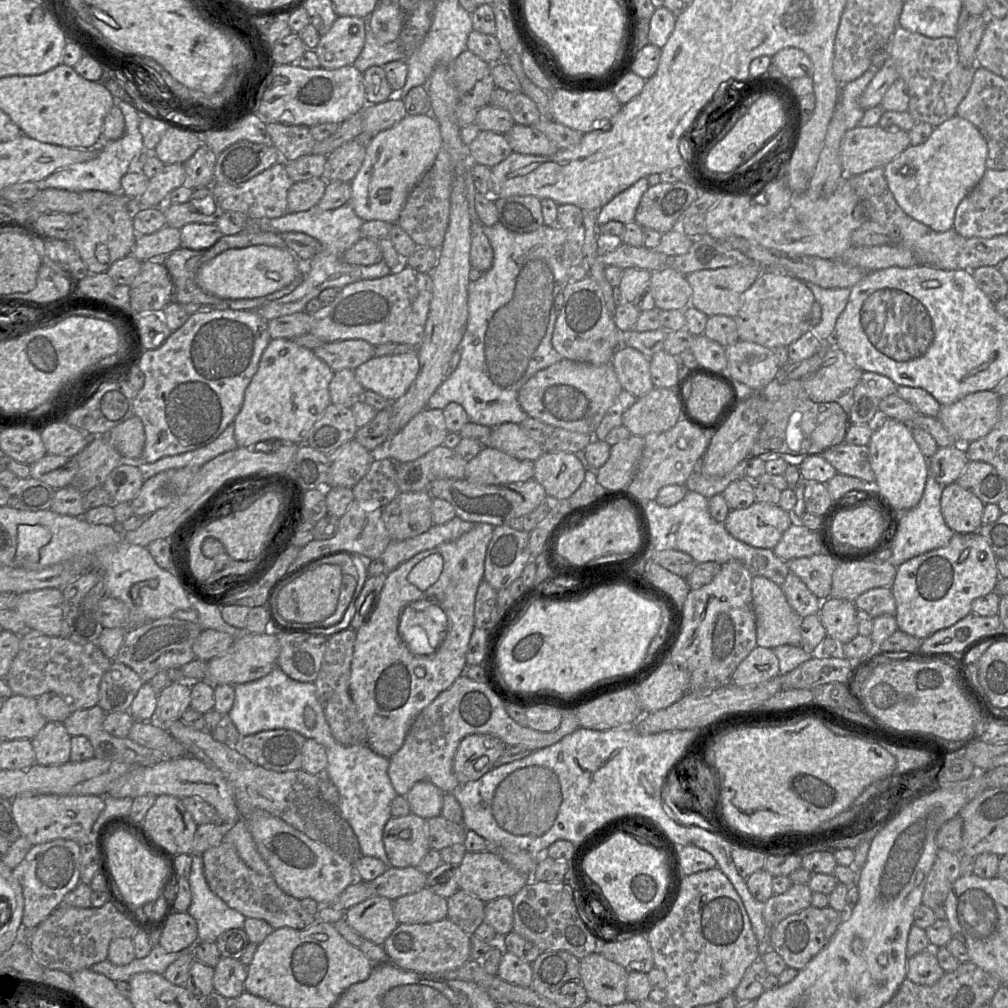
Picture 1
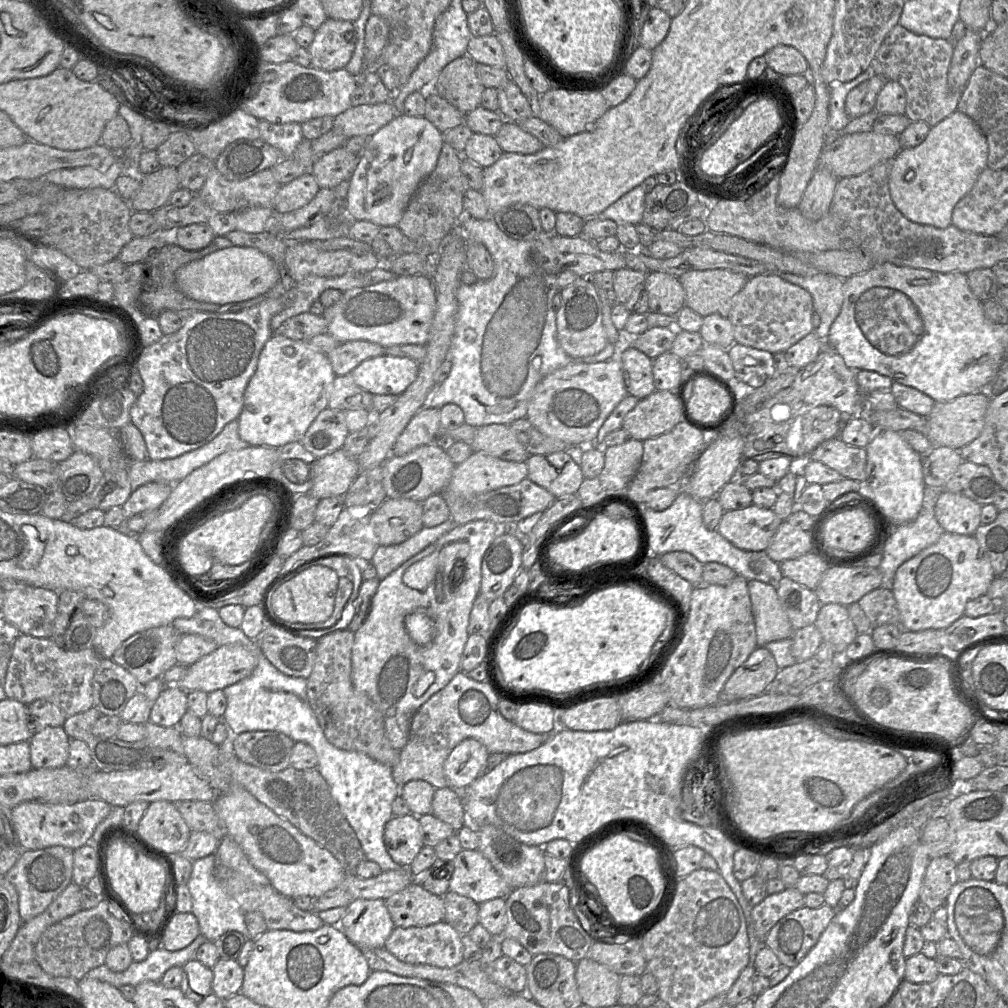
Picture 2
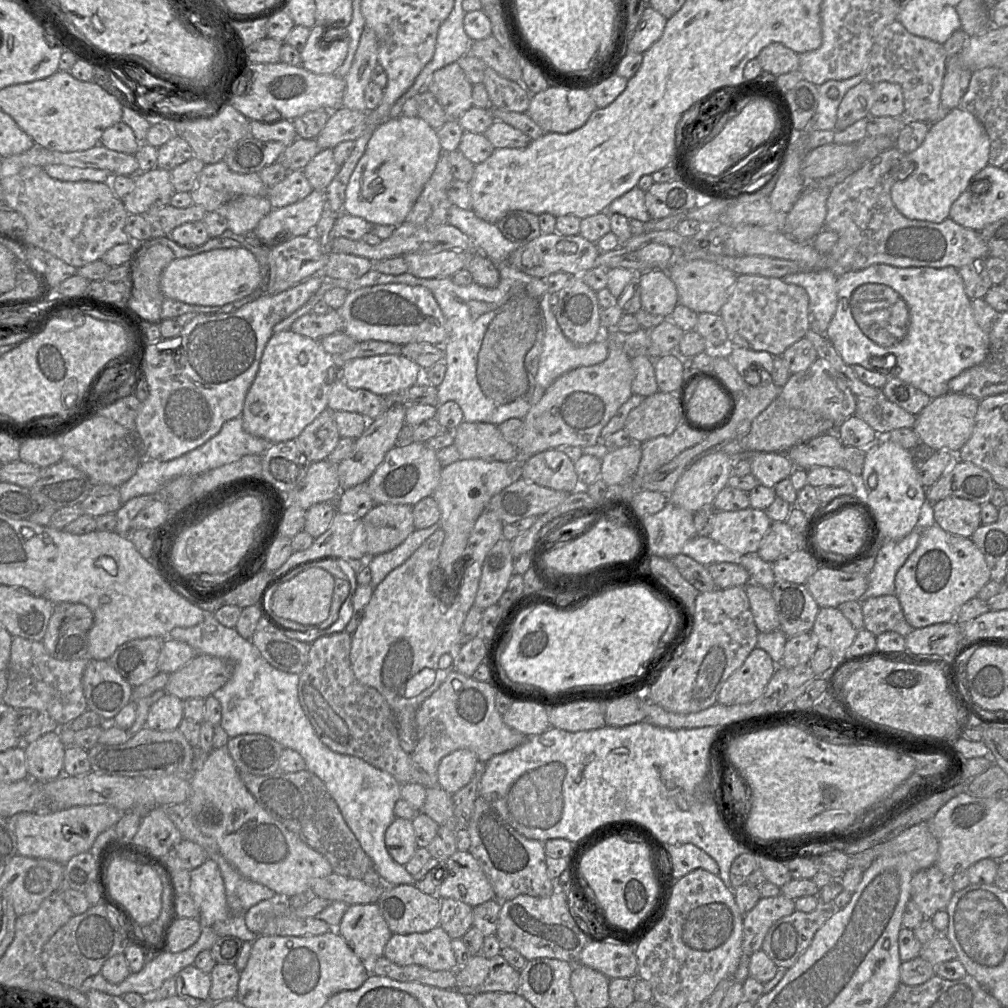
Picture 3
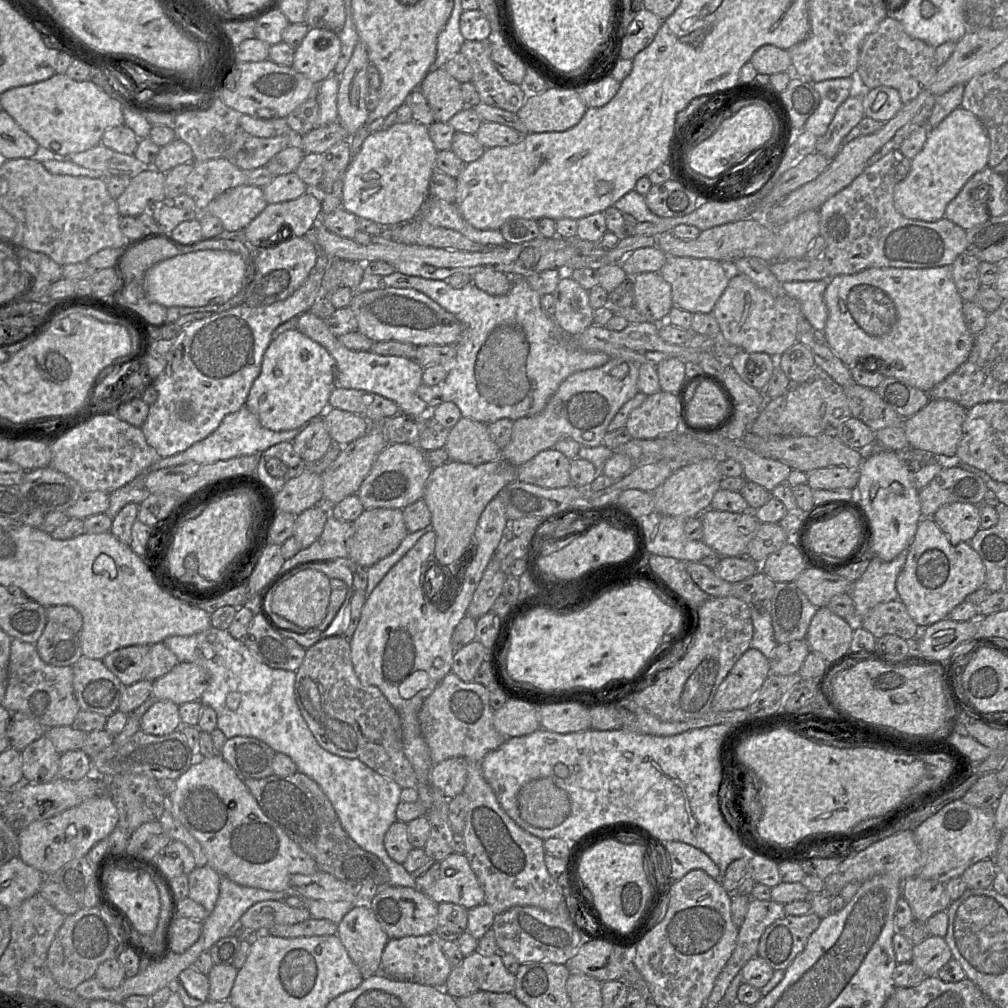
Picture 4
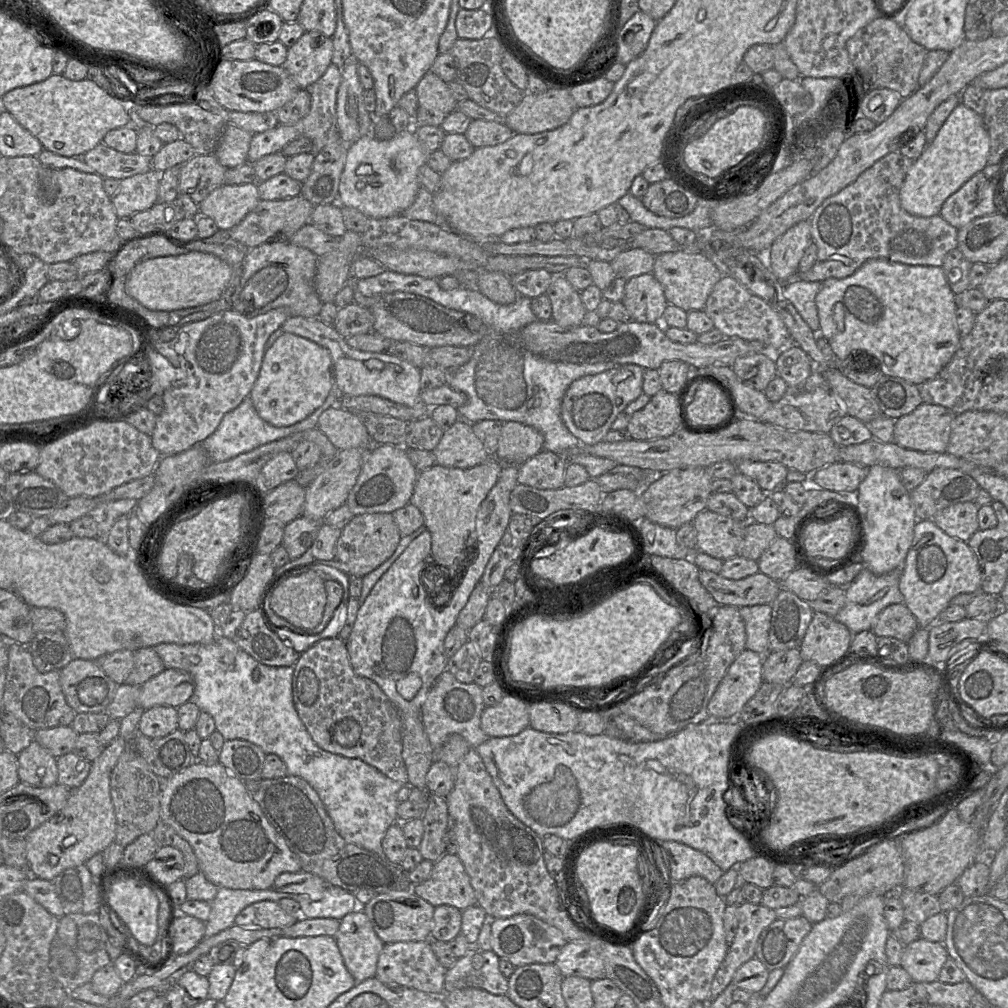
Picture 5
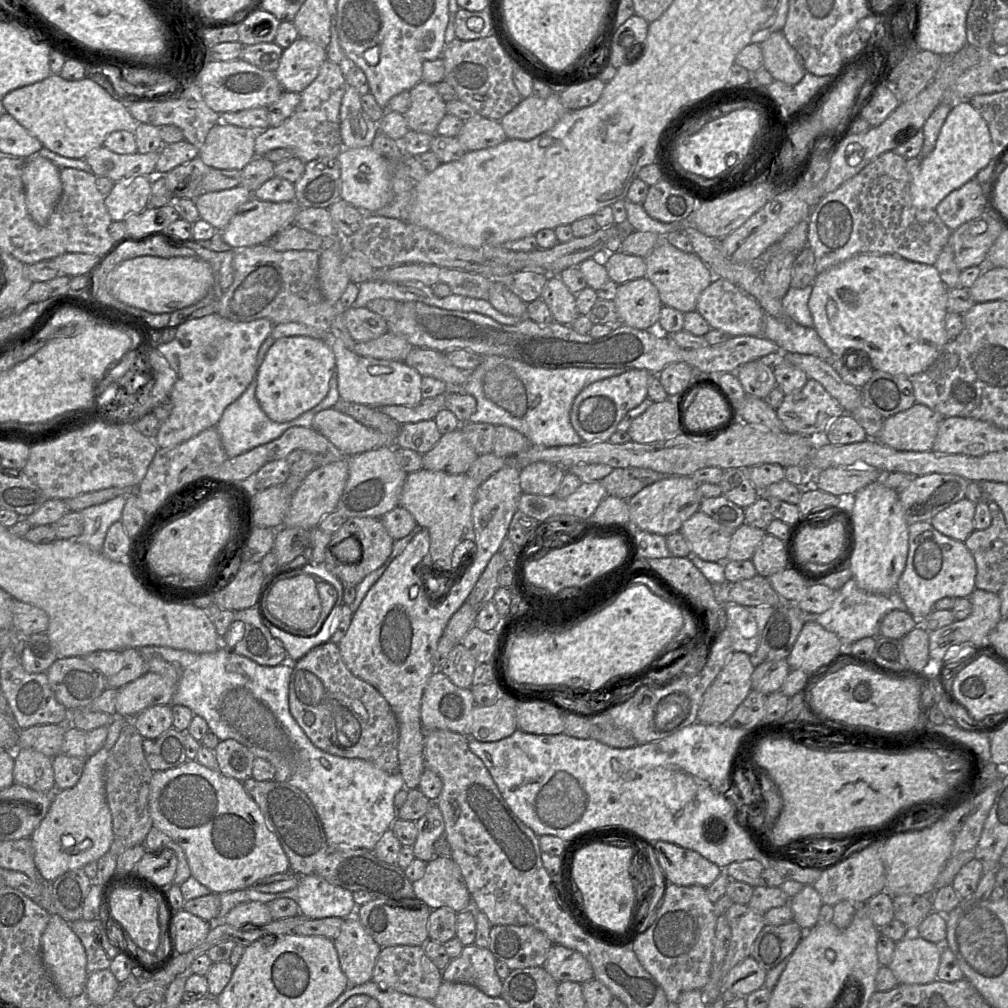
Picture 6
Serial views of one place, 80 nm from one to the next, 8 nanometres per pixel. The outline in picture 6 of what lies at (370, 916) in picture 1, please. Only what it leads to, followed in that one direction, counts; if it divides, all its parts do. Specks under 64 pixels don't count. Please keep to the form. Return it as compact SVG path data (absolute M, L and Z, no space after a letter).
M355 916L343 919L341 929L333 942L340 967L350 986L362 985L372 980L373 969L382 948Z

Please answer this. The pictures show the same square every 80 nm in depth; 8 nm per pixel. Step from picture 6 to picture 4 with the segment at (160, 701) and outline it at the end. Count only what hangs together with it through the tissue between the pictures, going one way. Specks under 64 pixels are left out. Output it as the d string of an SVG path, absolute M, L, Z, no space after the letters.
M182 662L166 675L152 683L151 696L155 700L168 700L178 706L199 701L208 686L206 670L197 664Z

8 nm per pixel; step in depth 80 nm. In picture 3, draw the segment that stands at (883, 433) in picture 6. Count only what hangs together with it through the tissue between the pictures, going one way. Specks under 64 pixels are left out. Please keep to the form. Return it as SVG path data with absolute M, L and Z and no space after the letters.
M946 393L931 402L916 416L913 430L919 436L921 443L932 450L947 450L957 454L970 439L978 411L980 400L958 393Z

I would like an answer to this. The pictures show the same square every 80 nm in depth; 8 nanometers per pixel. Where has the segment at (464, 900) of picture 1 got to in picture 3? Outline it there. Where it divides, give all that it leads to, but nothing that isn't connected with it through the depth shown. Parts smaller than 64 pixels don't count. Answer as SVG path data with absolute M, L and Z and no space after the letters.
M442 899L439 926L451 939L462 939L473 927L473 908L455 899Z

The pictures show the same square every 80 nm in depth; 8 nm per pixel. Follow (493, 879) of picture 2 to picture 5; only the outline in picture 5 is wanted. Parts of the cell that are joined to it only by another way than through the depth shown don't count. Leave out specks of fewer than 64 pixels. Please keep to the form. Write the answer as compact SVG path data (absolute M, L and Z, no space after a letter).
M445 854L434 863L429 878L412 886L412 891L432 906L450 905L463 911L477 905L475 891L471 885L469 875L457 854Z

